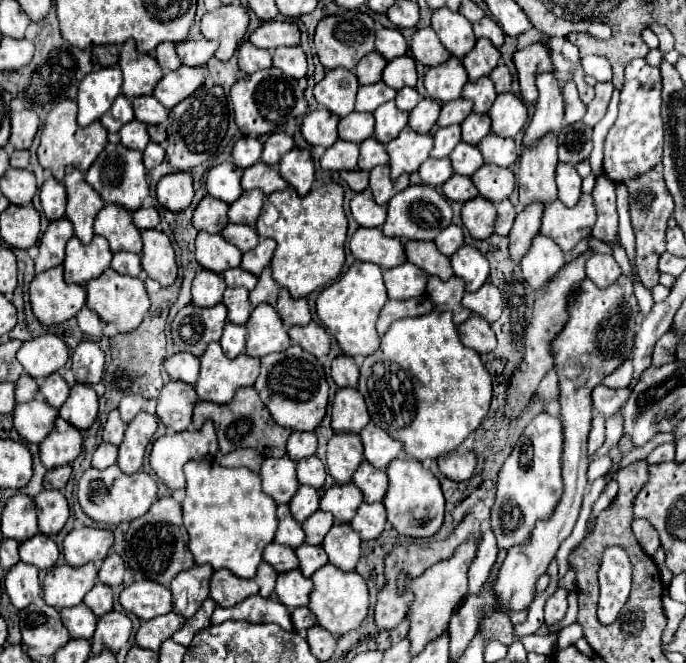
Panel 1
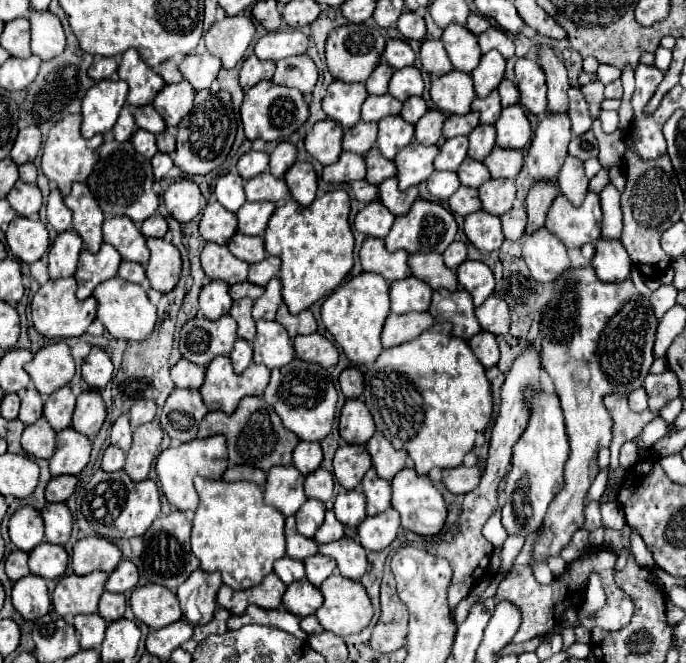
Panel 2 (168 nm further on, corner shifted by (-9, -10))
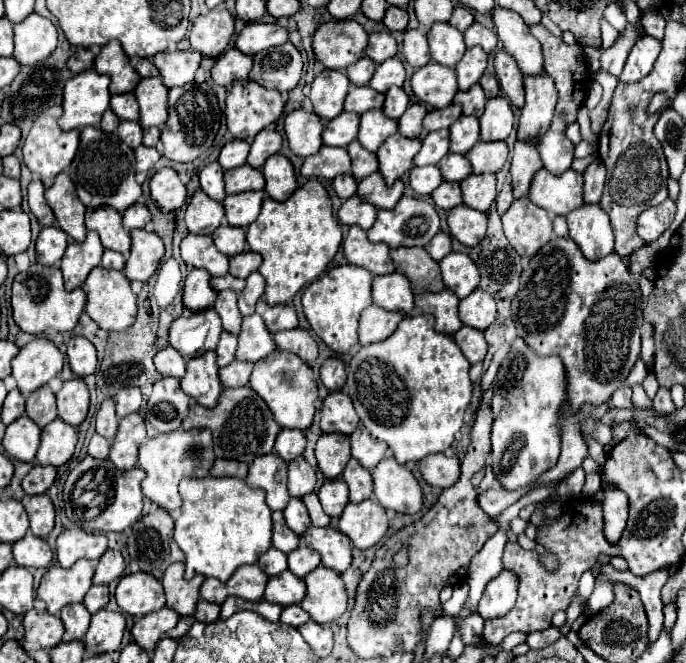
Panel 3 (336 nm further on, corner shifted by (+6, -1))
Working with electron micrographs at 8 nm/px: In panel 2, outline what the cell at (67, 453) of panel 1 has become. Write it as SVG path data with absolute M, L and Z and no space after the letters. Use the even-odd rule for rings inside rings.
M63 429L57 433L57 447L55 455L49 459L51 475L79 475L83 467L89 463L91 455L91 441L73 431Z

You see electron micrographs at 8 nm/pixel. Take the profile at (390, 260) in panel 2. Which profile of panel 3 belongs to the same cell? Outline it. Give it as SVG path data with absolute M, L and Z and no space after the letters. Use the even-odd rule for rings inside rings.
M360 226L350 228L342 250L344 250L344 256L350 264L362 266L362 268L370 270L374 276L394 272L388 244L384 244L384 242L372 244Z

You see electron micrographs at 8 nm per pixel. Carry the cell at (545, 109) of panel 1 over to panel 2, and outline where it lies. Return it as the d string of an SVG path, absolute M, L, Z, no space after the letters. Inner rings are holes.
M539 45L537 59L547 77L547 111L567 113L569 81L567 81L567 69L565 69L563 61L547 45Z

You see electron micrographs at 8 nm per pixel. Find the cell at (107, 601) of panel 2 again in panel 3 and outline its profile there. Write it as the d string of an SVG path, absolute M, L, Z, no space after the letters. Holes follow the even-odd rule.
M92 586L84 598L84 606L88 608L90 614L96 614L98 610L102 610L110 600L110 592L108 586Z

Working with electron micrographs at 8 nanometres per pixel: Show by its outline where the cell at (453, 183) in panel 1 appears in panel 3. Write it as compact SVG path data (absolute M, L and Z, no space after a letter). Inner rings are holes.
M442 182L434 194L432 194L432 200L438 208L442 210L450 210L454 206L460 206L462 204L462 192L460 192L460 184L458 182Z

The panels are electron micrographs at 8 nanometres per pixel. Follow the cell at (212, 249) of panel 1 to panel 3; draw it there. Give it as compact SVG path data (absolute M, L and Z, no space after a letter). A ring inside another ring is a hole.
M188 234L182 244L182 260L190 268L204 268L210 272L210 276L224 276L228 274L228 262L230 258L216 250L210 236L194 236Z

